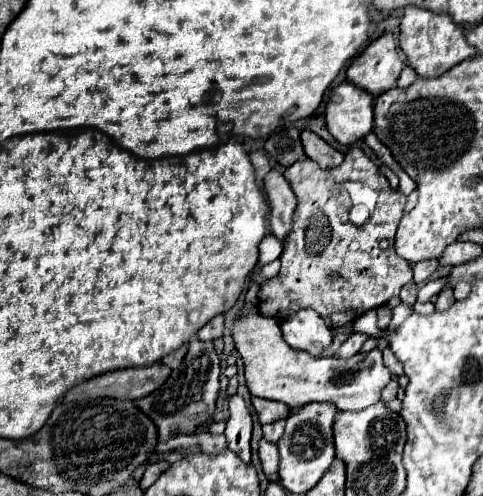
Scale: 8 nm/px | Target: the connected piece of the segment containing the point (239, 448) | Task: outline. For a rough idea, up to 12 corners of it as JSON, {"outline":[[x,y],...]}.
{"outline":[[241,395],[229,397],[229,449],[251,461],[251,415]]}

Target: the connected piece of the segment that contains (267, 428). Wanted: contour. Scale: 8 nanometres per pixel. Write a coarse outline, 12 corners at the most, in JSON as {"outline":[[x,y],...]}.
{"outline":[[285,419],[263,425],[265,439],[277,443]]}

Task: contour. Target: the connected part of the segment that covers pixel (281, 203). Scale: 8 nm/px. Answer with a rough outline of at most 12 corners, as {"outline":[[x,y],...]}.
{"outline":[[279,171],[263,183],[271,205],[271,233],[283,241],[297,197]]}

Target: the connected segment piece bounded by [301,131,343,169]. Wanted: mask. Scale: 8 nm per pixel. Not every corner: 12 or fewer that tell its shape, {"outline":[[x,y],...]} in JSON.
{"outline":[[301,131],[305,155],[323,169],[337,167],[343,155],[313,131]]}

